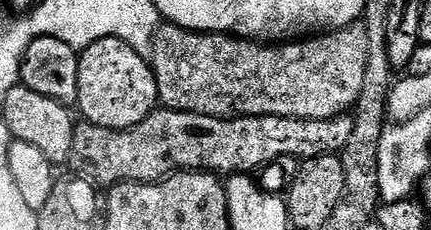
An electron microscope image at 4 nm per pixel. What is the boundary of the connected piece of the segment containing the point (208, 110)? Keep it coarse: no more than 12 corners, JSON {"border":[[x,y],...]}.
{"border":[[354,23],[257,44],[158,24],[164,108],[327,120],[357,104]]}

